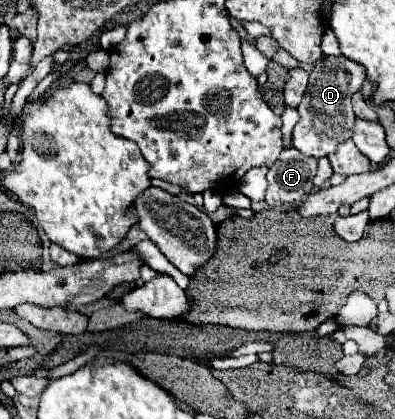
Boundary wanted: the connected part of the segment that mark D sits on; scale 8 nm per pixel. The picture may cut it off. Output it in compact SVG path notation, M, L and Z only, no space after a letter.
M323 56L313 64L309 74L309 86L301 104L297 106L301 120L293 128L293 146L303 154L321 158L335 152L339 142L351 138L355 114L351 110L351 96L361 88L365 80L365 68L345 56Z

